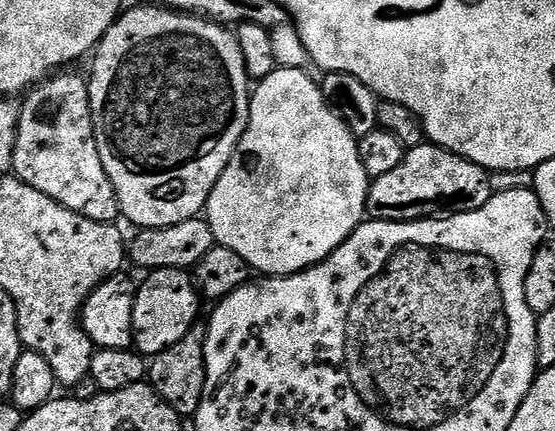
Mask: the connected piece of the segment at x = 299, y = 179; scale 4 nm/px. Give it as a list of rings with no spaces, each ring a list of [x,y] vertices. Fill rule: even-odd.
[[[276,67],[254,86],[243,138],[207,200],[205,220],[216,242],[237,251],[259,275],[288,277],[320,265],[363,224],[367,212],[369,178],[361,167],[358,140],[327,104],[320,82],[309,74]]]

